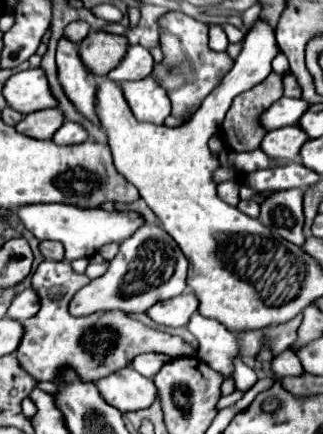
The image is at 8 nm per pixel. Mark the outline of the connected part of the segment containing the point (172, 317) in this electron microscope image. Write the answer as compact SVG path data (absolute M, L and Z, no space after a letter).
M182 293L178 297L172 297L170 301L158 301L158 305L152 305L152 309L148 309L146 315L158 325L182 327L196 313L196 309L198 299L192 293Z

